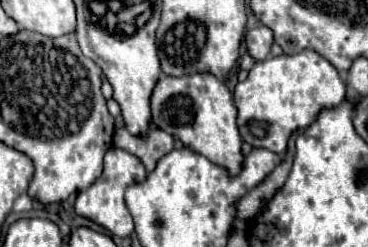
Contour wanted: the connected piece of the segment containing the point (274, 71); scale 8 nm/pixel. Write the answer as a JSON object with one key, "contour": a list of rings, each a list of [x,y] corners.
{"contour":[[[305,49],[295,55],[279,55],[265,61],[257,61],[249,71],[247,79],[237,83],[233,97],[235,97],[235,107],[239,111],[237,127],[243,141],[253,147],[263,147],[281,155],[287,151],[289,135],[295,129],[309,127],[309,123],[313,123],[313,119],[317,119],[317,115],[323,109],[337,107],[341,101],[345,101],[345,83],[339,79],[337,69],[327,59],[323,59],[319,53],[311,49]]]}

